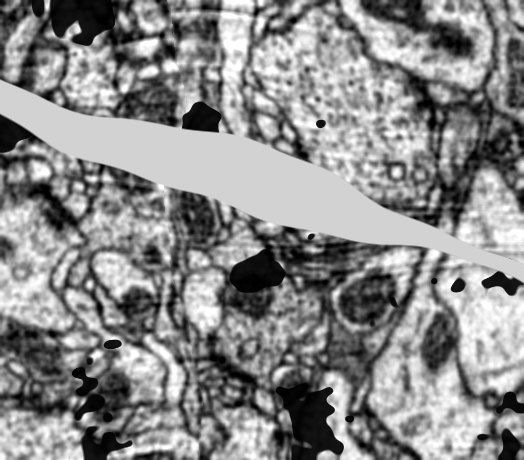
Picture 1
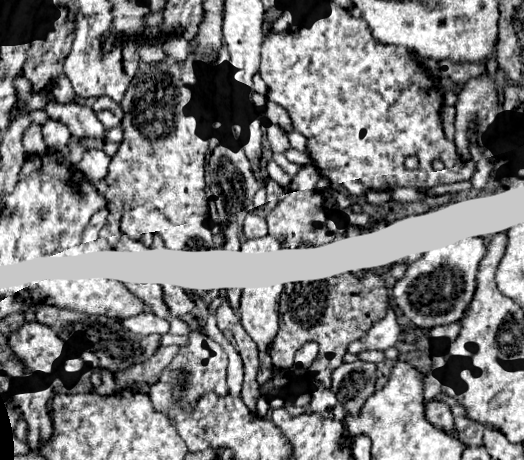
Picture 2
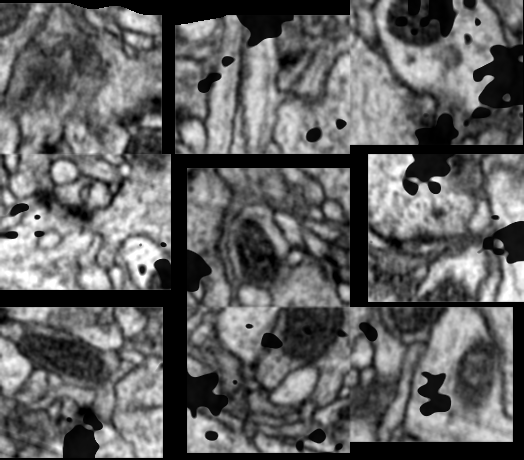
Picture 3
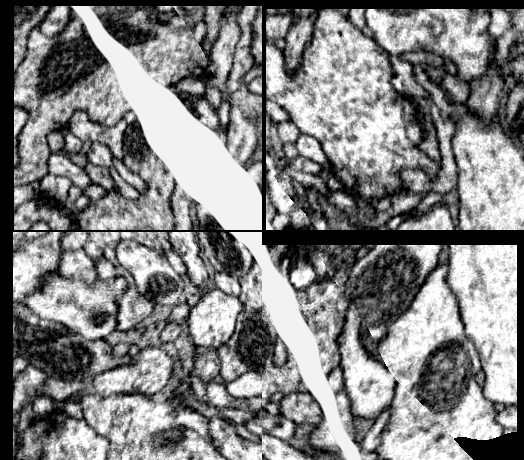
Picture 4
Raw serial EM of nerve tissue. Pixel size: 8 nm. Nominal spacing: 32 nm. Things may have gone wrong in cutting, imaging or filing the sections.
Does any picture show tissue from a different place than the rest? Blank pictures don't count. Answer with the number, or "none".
none

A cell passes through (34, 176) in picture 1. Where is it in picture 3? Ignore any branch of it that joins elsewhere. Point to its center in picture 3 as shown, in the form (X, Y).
(63, 171)

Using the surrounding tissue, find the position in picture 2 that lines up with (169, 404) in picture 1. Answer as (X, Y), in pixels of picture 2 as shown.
(230, 394)

